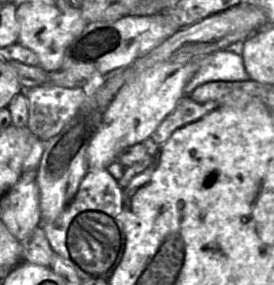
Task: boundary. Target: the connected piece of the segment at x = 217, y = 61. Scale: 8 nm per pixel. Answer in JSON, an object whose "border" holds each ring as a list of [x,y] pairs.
{"border":[[[236,49],[219,50],[200,62],[200,69],[184,87],[185,95],[190,95],[198,86],[213,81],[250,80],[243,59]]]}

